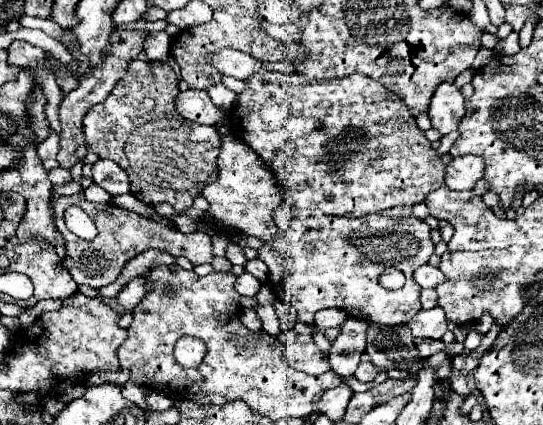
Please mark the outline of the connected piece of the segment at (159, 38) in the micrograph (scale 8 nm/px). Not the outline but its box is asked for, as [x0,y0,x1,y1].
[144,32,172,62]

